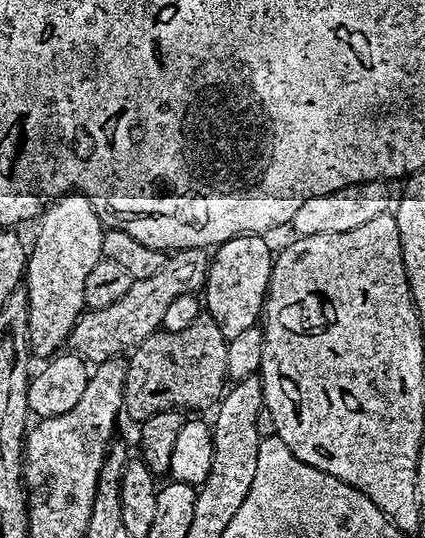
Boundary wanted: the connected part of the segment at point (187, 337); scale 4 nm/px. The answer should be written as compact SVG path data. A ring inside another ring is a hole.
M202 315L186 331L157 331L127 358L123 412L135 423L159 413L215 406L226 392L226 351L229 340L209 315Z

